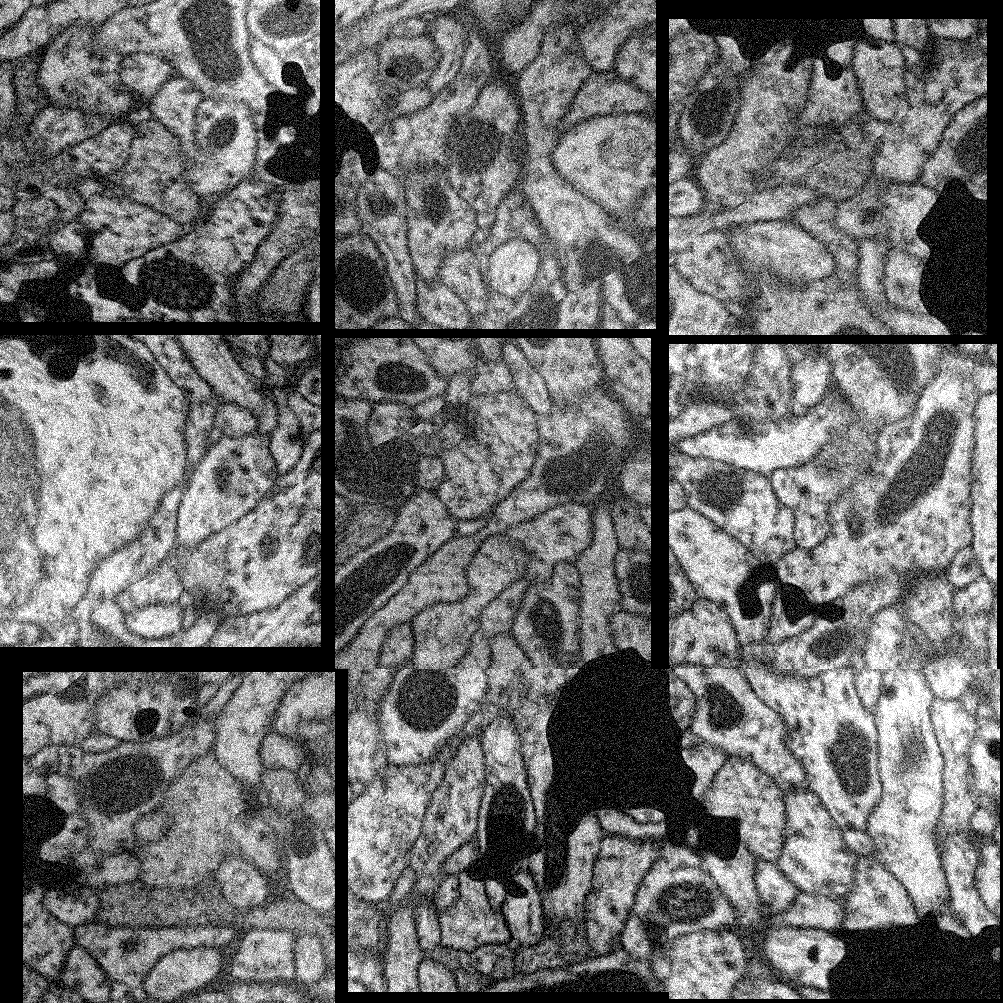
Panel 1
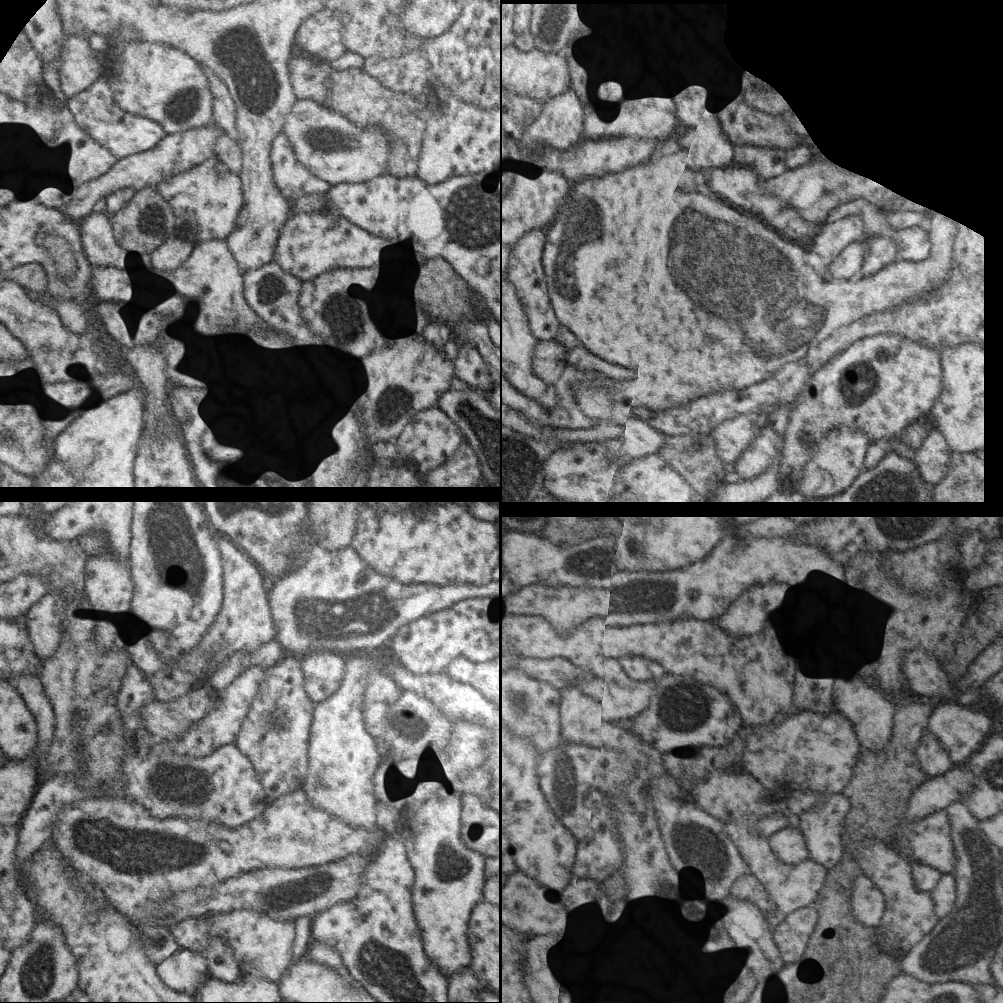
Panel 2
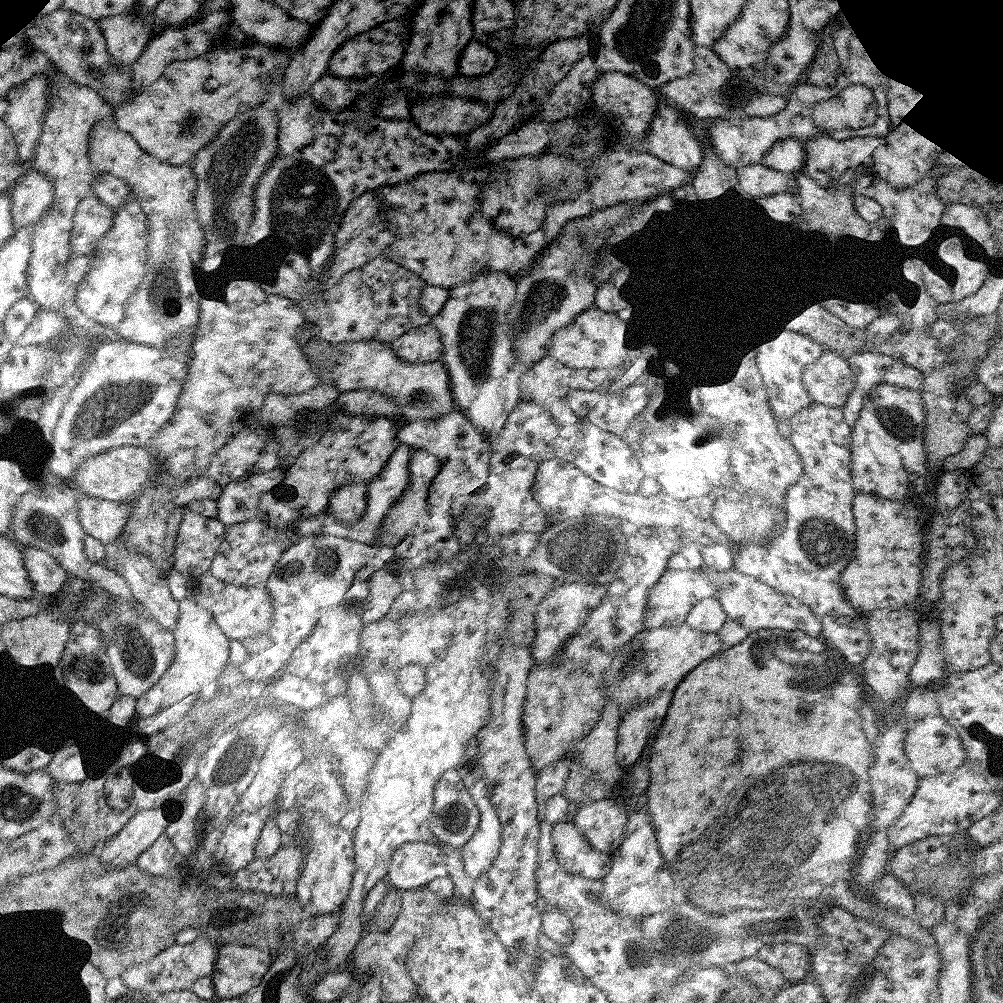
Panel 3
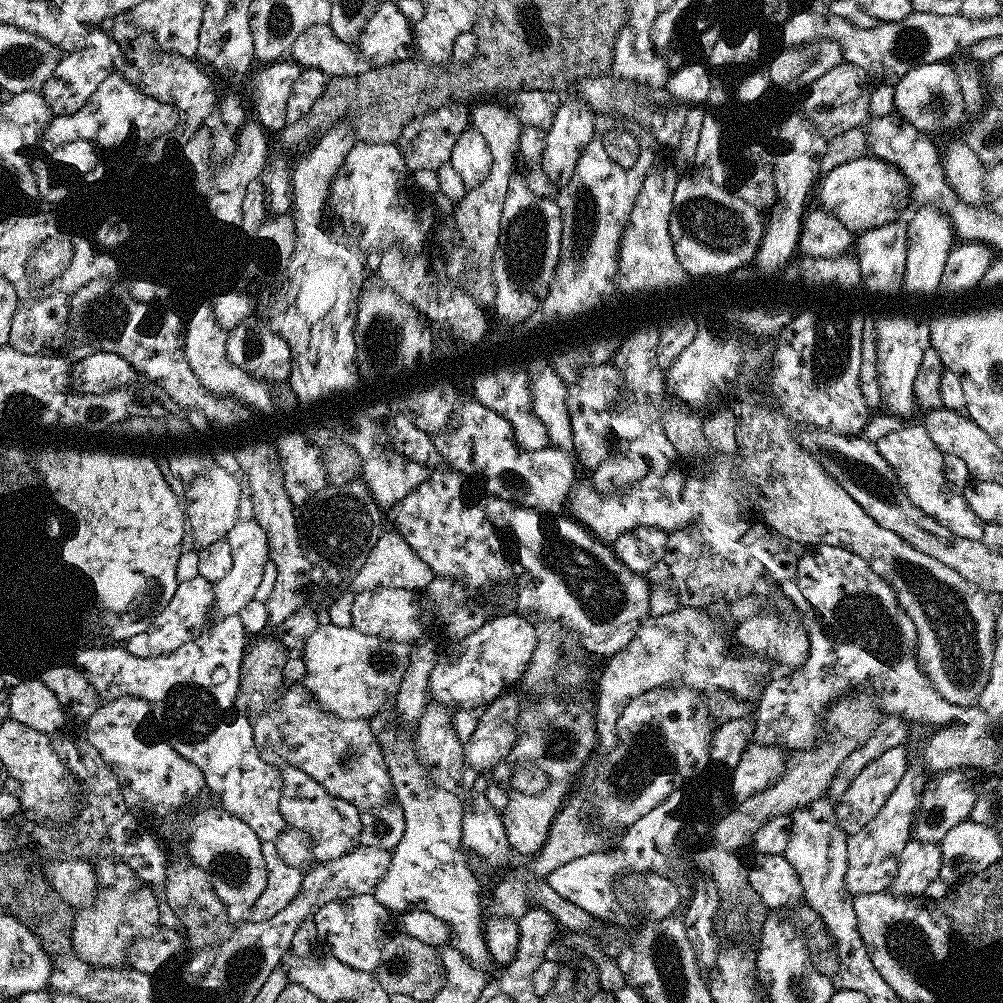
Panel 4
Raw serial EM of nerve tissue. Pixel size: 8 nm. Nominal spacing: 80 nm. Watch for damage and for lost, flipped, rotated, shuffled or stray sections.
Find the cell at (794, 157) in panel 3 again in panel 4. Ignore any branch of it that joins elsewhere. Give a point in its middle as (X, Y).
(503, 938)

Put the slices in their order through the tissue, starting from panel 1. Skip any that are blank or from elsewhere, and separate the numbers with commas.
1, 2, 4, 3

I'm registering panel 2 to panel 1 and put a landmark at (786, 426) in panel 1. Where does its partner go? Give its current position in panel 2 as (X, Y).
(187, 729)

